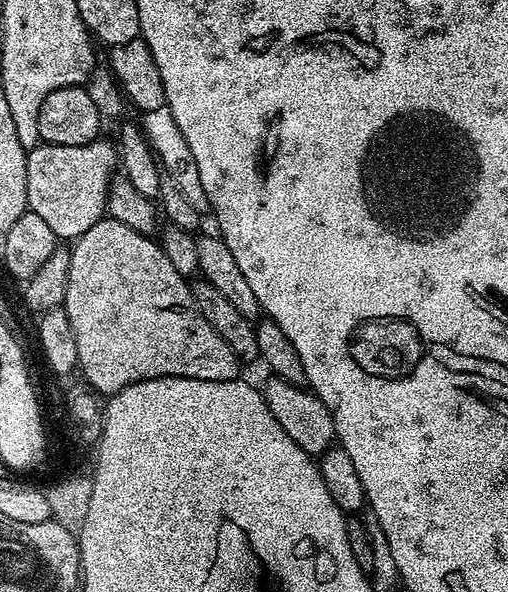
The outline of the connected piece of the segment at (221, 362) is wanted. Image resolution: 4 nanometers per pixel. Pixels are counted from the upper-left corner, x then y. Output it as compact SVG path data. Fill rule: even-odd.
M105 218L99 220L86 234L77 236L70 248L72 257L70 258L70 276L66 282L66 298L62 305L66 318L70 322L70 330L74 334L74 342L78 346L78 372L86 381L89 388L101 397L107 398L115 392L120 392L126 386L137 384L143 380L153 380L163 376L185 376L186 378L198 378L199 380L209 380L210 382L226 382L227 380L237 379L241 375L242 361L218 338L218 330L202 318L202 314L196 305L196 299L192 297L192 284L178 270L174 270L174 262L164 253L163 247L153 237L143 236L141 232L130 230L122 222Z

